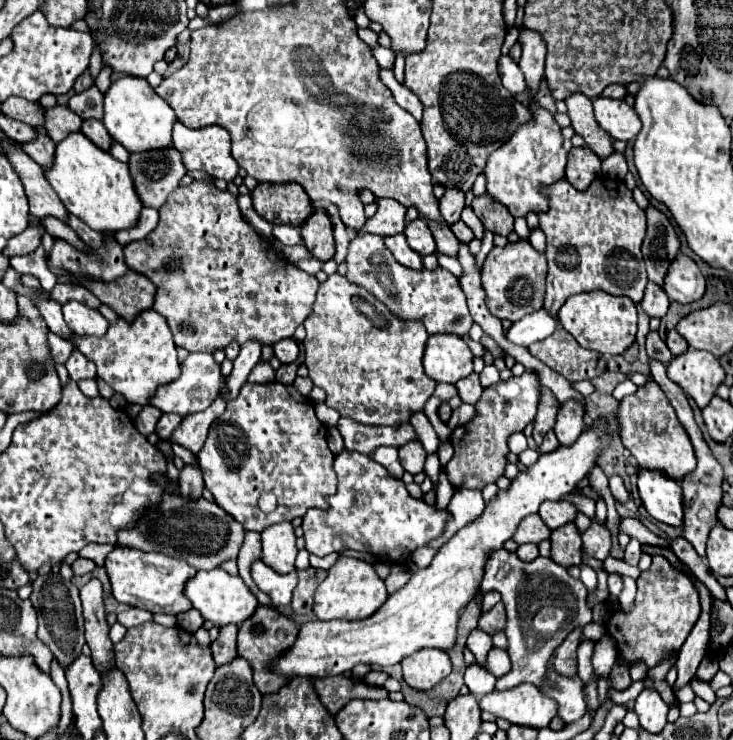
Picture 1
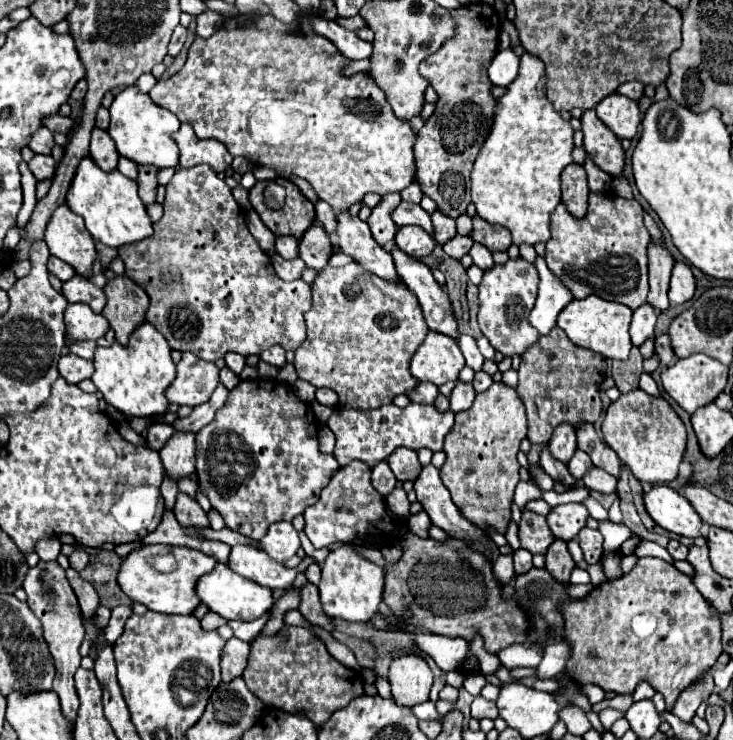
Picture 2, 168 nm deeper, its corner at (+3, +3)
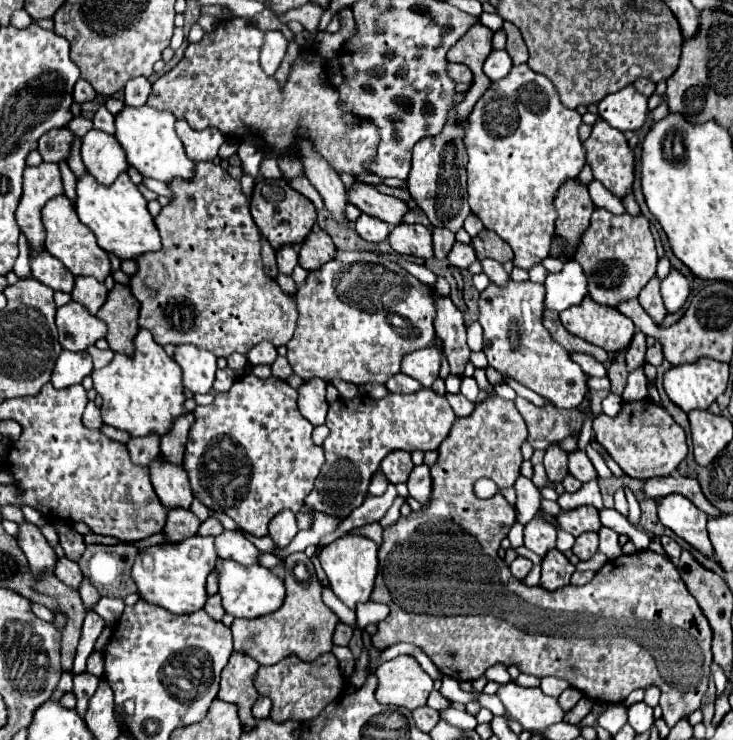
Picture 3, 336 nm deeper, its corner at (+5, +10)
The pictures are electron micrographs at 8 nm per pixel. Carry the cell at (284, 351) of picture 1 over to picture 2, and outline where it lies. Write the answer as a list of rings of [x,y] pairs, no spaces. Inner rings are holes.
[[[274,345],[268,351],[262,351],[260,359],[266,363],[272,363],[276,367],[282,367],[286,363],[286,349],[282,345]]]

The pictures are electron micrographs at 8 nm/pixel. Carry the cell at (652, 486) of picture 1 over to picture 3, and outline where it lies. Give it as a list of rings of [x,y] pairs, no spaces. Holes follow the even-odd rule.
[[[666,496],[658,500],[658,516],[666,528],[670,528],[676,536],[686,540],[700,554],[708,558],[714,556],[714,548],[706,532],[708,516],[702,510],[694,508],[690,500],[682,496]]]

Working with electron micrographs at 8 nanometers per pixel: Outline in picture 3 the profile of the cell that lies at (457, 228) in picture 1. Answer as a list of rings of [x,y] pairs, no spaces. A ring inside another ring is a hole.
[[[460,242],[454,244],[454,248],[450,250],[450,256],[448,256],[448,262],[450,262],[452,266],[456,266],[456,268],[462,268],[462,270],[470,268],[470,264],[472,264],[474,260],[476,260],[476,256],[474,256],[472,246],[460,244]]]

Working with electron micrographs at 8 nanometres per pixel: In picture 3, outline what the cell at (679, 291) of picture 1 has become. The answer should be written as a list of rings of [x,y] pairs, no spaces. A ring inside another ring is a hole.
[[[670,270],[670,274],[660,284],[660,292],[662,292],[666,310],[670,314],[674,314],[684,306],[688,294],[690,294],[690,286],[688,286],[688,280],[678,270]]]

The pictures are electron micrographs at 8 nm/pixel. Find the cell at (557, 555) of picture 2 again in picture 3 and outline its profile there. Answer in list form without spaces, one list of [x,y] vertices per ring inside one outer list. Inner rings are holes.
[[[550,550],[542,560],[542,580],[540,586],[548,592],[554,592],[562,586],[570,584],[570,576],[576,568],[568,562],[568,558],[560,550]]]

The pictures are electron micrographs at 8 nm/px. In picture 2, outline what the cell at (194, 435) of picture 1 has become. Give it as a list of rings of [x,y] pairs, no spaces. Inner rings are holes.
[[[178,431],[174,433],[160,451],[166,475],[172,479],[180,479],[184,475],[194,473],[196,461],[196,433]]]

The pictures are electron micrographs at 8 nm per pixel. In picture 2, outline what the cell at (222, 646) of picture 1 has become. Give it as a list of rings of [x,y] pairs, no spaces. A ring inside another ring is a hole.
[[[228,639],[224,649],[222,649],[222,659],[220,659],[220,667],[222,667],[222,679],[224,681],[232,681],[234,677],[240,677],[246,661],[248,661],[248,643],[242,639]]]

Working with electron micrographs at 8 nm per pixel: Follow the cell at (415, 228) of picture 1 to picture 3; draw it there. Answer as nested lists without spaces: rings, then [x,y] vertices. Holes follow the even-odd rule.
[[[398,224],[388,242],[396,254],[412,254],[430,258],[432,256],[432,232],[420,224]]]

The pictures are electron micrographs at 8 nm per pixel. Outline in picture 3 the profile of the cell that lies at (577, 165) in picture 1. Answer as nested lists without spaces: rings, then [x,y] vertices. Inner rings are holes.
[[[572,180],[558,192],[554,200],[558,220],[556,220],[556,236],[564,240],[562,256],[570,260],[580,244],[584,230],[590,224],[590,216],[594,212],[594,202],[588,194],[588,188],[578,180]]]

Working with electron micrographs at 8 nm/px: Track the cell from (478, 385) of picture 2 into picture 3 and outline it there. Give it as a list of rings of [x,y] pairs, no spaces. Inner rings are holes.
[[[462,378],[462,388],[460,388],[460,392],[468,398],[468,400],[472,400],[472,402],[476,402],[476,396],[478,396],[478,384],[476,384],[476,380],[474,378]]]

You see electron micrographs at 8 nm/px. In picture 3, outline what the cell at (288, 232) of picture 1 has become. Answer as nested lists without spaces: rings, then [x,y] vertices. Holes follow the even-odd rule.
[[[294,246],[280,248],[278,254],[276,254],[276,258],[278,258],[278,272],[290,276],[292,270],[294,270],[294,266],[298,264],[298,250]]]

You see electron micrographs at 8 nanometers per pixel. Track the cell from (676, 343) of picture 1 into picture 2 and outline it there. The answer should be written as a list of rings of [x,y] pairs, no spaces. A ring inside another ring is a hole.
[[[666,333],[656,337],[654,349],[656,349],[656,353],[658,353],[660,361],[662,361],[662,363],[666,363],[666,365],[668,365],[668,363],[672,363],[672,359],[676,359],[676,355],[674,355],[674,349],[672,349],[672,345],[670,345],[670,337],[668,337]]]

